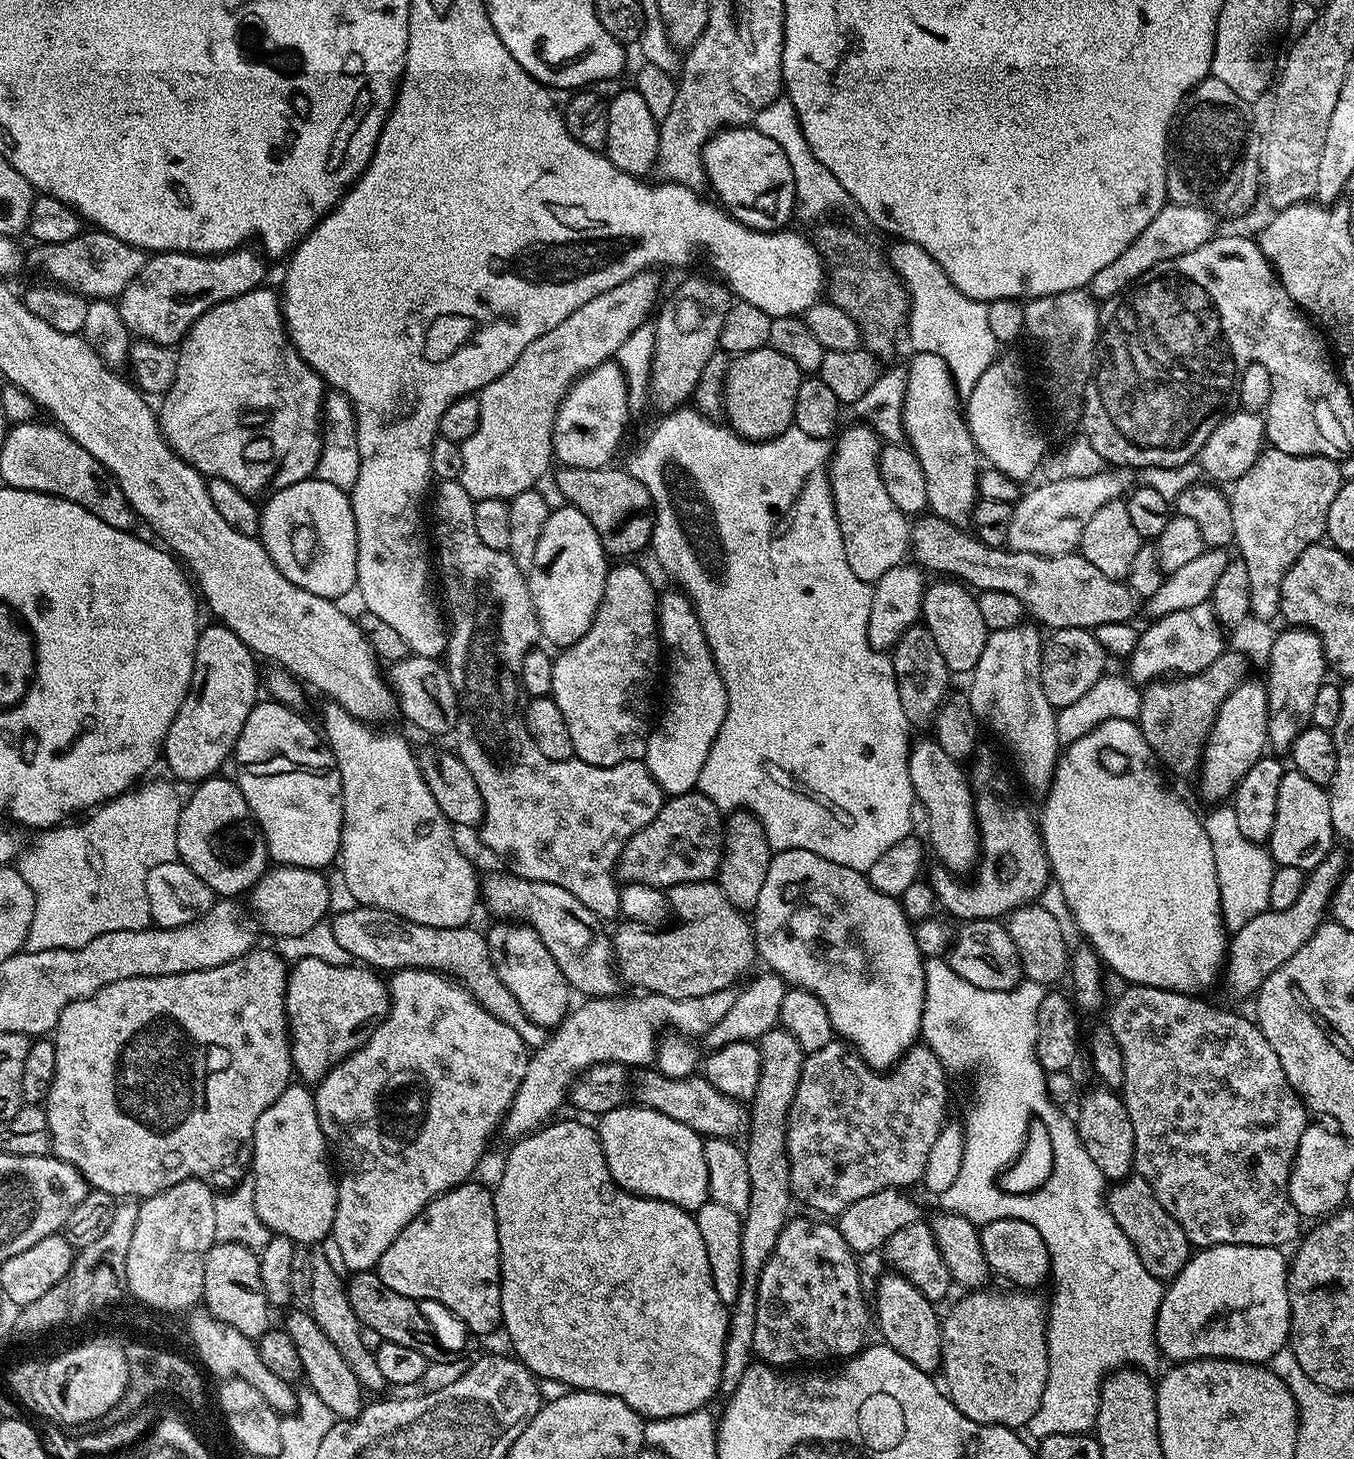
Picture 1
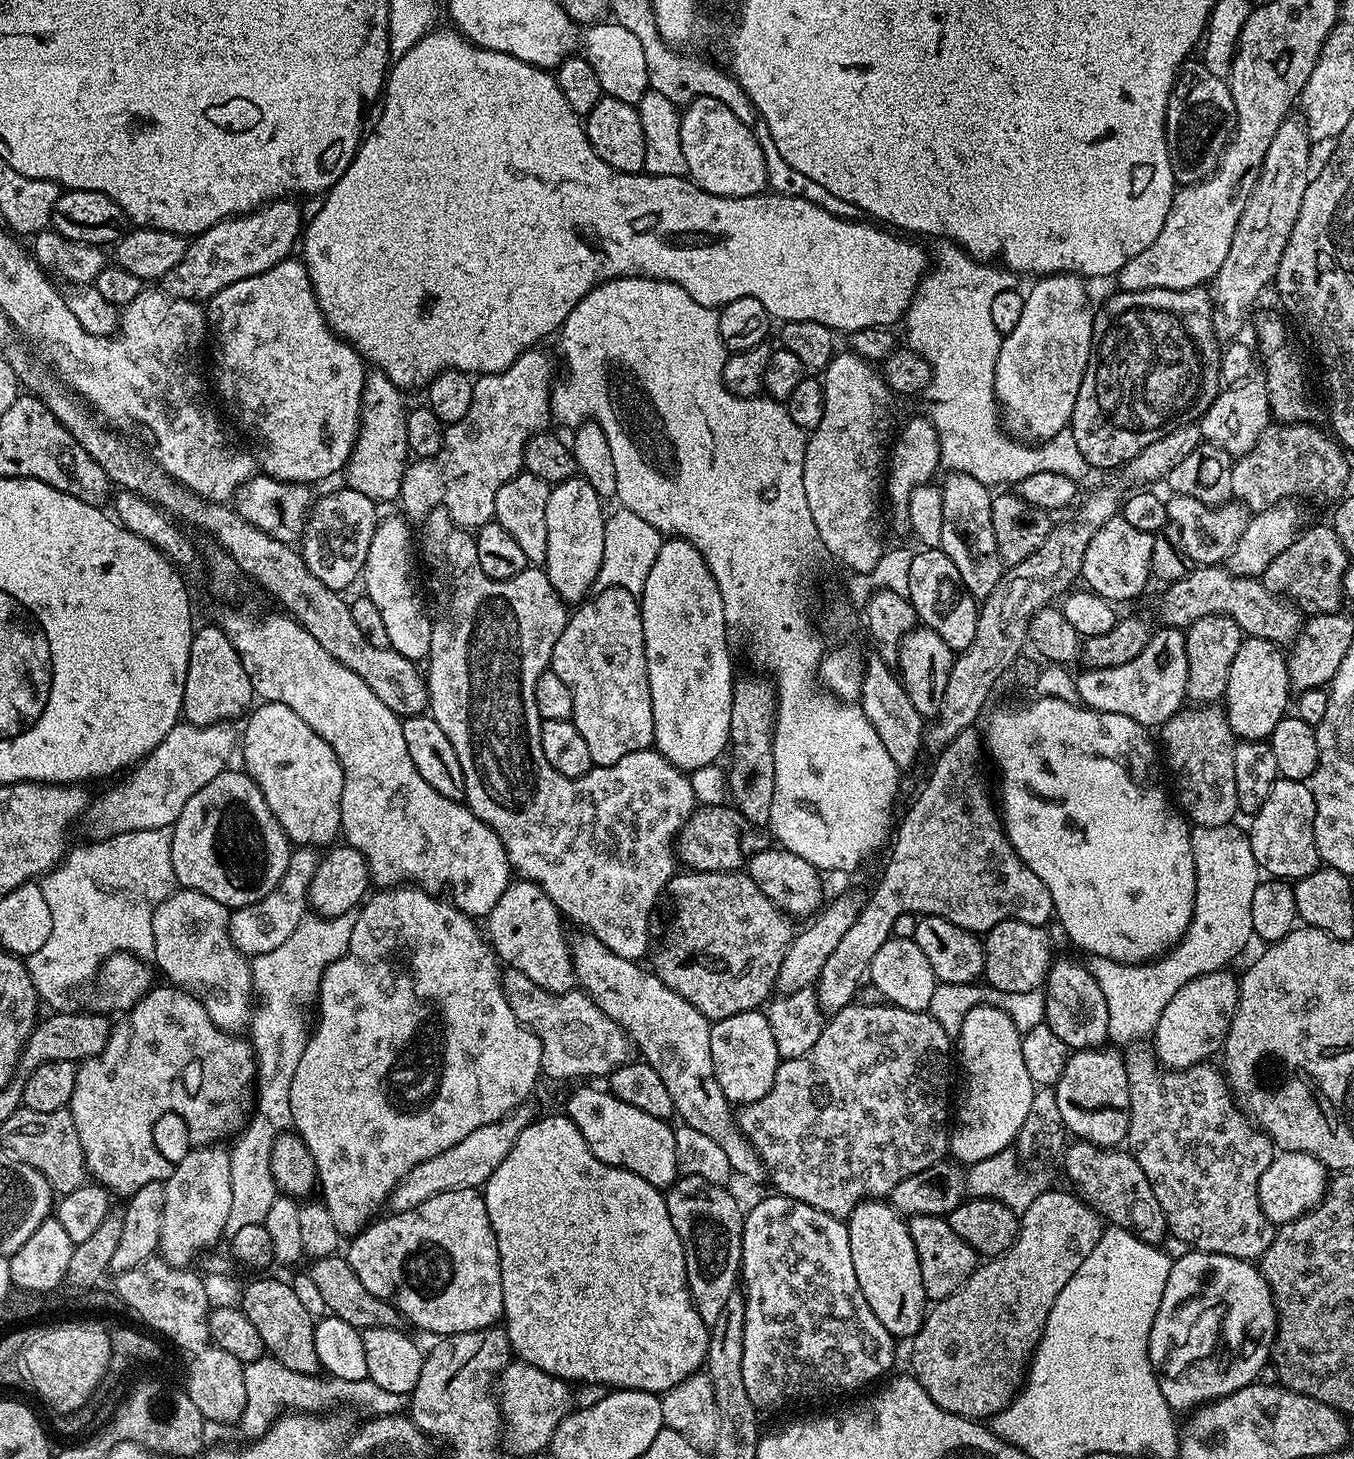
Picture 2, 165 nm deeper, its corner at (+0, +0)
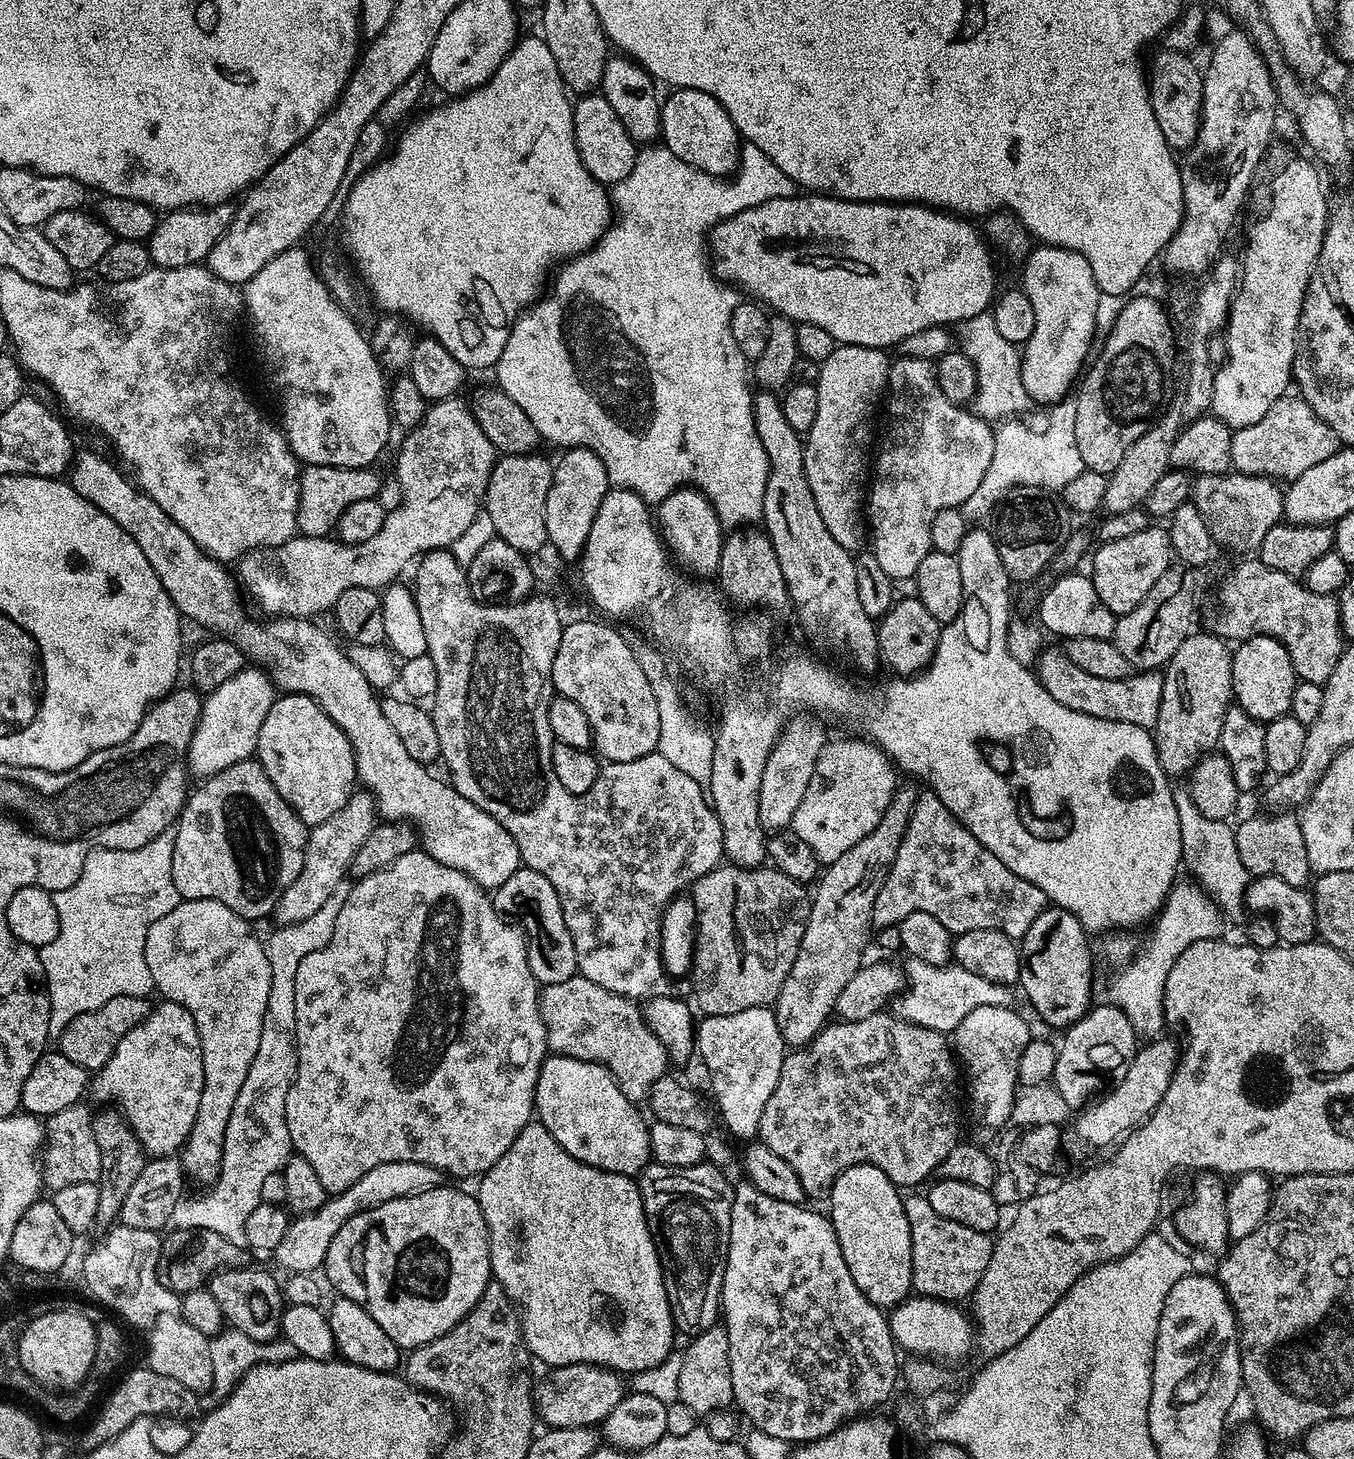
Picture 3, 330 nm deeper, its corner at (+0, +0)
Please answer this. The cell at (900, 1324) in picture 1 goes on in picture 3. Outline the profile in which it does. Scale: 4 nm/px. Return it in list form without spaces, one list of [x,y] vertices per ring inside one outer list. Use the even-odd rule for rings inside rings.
[[[859,1164],[858,1166],[850,1166],[850,1170],[846,1170],[837,1178],[830,1193],[831,1200],[830,1219],[832,1228],[834,1234],[837,1235],[838,1246],[842,1250],[842,1258],[846,1258],[846,1270],[850,1270],[850,1278],[854,1278],[854,1286],[858,1286],[858,1290],[862,1290],[865,1298],[881,1310],[891,1310],[897,1304],[903,1304],[905,1300],[909,1299],[912,1292],[912,1243],[910,1242],[910,1222],[906,1222],[906,1210],[904,1209],[901,1189],[892,1184],[890,1178],[886,1178],[886,1174],[882,1174],[882,1170],[878,1170],[873,1164]]]

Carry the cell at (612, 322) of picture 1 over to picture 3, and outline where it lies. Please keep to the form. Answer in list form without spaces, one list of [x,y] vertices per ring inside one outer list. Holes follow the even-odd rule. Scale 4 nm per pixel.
[[[453,398],[451,400],[438,400],[429,407],[428,413],[422,418],[422,422],[418,427],[411,429],[407,433],[408,436],[400,444],[400,453],[396,456],[396,476],[394,476],[395,483],[400,486],[400,504],[398,507],[391,509],[387,513],[384,525],[372,538],[364,541],[361,544],[347,544],[341,542],[336,538],[322,538],[322,537],[308,537],[301,534],[296,534],[292,539],[285,544],[280,545],[279,548],[272,550],[257,550],[248,553],[247,556],[241,556],[238,561],[240,567],[240,576],[238,572],[238,584],[245,593],[249,591],[256,592],[256,596],[260,598],[255,607],[260,610],[268,611],[267,615],[272,618],[279,618],[282,616],[294,616],[297,618],[316,618],[319,612],[335,609],[338,598],[342,598],[342,593],[345,590],[350,590],[354,586],[362,586],[363,588],[374,588],[377,590],[383,589],[385,586],[393,583],[397,579],[396,576],[404,567],[407,566],[408,560],[415,561],[417,558],[424,555],[425,552],[435,552],[437,550],[448,550],[453,546],[455,540],[460,540],[472,528],[472,523],[476,520],[476,515],[481,515],[482,505],[484,502],[484,492],[488,488],[488,481],[492,478],[492,467],[497,462],[498,453],[496,447],[490,442],[490,438],[486,438],[486,434],[482,434],[482,426],[478,426],[478,422],[474,418],[471,407],[467,403],[464,404],[460,398]]]

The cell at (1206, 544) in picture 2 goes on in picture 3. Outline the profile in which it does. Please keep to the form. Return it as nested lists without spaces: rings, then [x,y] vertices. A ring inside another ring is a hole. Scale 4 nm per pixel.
[[[1232,470],[1223,476],[1197,475],[1190,500],[1206,518],[1212,535],[1223,547],[1225,544],[1226,547],[1233,548],[1236,552],[1244,552],[1240,554],[1252,554],[1259,549],[1262,538],[1266,538],[1266,530],[1281,523],[1284,515],[1284,495],[1281,485],[1271,476],[1247,476]]]

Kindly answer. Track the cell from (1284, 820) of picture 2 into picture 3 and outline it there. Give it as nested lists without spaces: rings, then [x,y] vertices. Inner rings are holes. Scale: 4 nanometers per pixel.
[[[1274,815],[1278,816],[1252,816],[1240,825],[1235,825],[1239,857],[1252,878],[1273,876],[1282,878],[1282,882],[1290,882],[1290,886],[1295,888],[1304,888],[1310,880],[1310,869],[1306,858],[1306,842],[1302,838],[1302,826],[1295,815]]]

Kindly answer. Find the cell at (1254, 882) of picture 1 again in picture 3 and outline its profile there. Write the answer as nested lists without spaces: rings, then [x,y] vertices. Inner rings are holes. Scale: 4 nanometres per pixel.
[[[1177,879],[1168,892],[1164,907],[1160,909],[1155,921],[1157,924],[1152,941],[1145,948],[1143,945],[1131,962],[1119,969],[1118,974],[1113,975],[1116,977],[1112,980],[1111,1003],[1120,1008],[1122,1014],[1126,1014],[1126,1018],[1130,1018],[1137,1037],[1140,1038],[1156,1038],[1163,1033],[1160,1031],[1165,1031],[1164,987],[1174,962],[1178,962],[1182,952],[1194,942],[1215,940],[1221,935],[1222,915],[1216,901],[1195,879],[1187,879]]]

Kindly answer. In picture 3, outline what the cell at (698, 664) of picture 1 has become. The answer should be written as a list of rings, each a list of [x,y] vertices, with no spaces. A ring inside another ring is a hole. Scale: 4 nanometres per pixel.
[[[685,486],[674,489],[655,509],[654,516],[669,553],[685,573],[693,572],[696,576],[717,575],[726,532],[712,503],[699,488]]]

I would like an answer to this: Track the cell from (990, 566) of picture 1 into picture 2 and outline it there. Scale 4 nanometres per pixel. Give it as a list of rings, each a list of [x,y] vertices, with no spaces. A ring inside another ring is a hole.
[[[1196,566],[1186,578],[1171,581],[1160,596],[1161,625],[1187,630],[1198,618],[1229,616],[1245,637],[1266,638],[1272,644],[1291,645],[1302,627],[1302,613],[1285,597],[1266,590],[1259,579],[1235,576],[1224,566]]]

